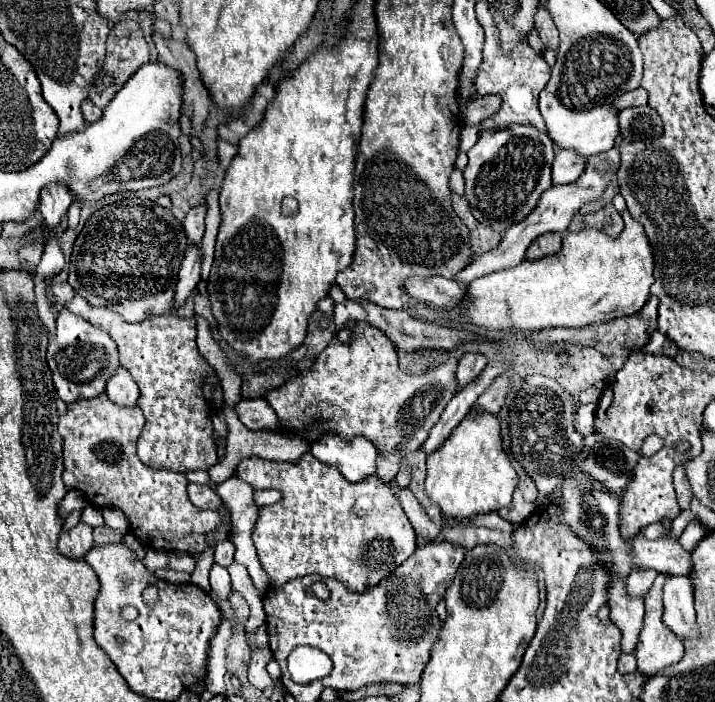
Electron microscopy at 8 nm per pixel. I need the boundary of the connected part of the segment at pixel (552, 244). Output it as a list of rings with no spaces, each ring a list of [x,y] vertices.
[[[544,233],[532,241],[532,245],[526,251],[526,259],[540,259],[540,257],[558,253],[560,249],[562,249],[562,235],[560,233]]]

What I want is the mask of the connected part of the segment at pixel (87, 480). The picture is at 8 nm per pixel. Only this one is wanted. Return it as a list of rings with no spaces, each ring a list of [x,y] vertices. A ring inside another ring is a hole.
[[[98,395],[94,399],[84,399],[78,403],[68,405],[68,413],[60,417],[58,423],[58,433],[62,435],[62,457],[64,457],[64,483],[68,489],[78,489],[82,491],[88,501],[94,503],[104,503],[108,507],[118,507],[130,521],[132,533],[142,541],[148,543],[154,549],[162,551],[178,551],[178,553],[188,553],[190,557],[198,559],[206,549],[208,549],[208,535],[216,533],[224,519],[230,519],[228,513],[222,509],[198,509],[190,503],[186,487],[188,479],[184,473],[176,471],[156,471],[148,465],[144,465],[138,455],[136,455],[136,441],[138,435],[142,433],[146,425],[146,419],[142,415],[140,407],[114,407],[106,395]]]

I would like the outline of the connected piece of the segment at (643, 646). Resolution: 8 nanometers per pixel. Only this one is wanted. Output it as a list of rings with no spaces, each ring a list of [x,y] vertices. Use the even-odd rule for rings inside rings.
[[[658,575],[646,595],[644,627],[640,631],[640,639],[634,651],[638,659],[638,671],[642,675],[656,675],[660,669],[672,663],[678,663],[678,659],[682,659],[682,639],[678,639],[662,623],[664,581],[666,581],[666,575]]]

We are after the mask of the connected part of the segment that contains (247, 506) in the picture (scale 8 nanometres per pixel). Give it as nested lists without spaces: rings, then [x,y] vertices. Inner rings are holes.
[[[230,477],[230,479],[226,479],[224,483],[216,485],[214,491],[216,491],[216,493],[220,495],[220,499],[228,505],[228,509],[231,513],[231,526],[228,539],[236,547],[234,561],[242,562],[244,564],[250,574],[254,586],[262,593],[265,593],[269,589],[269,576],[262,569],[258,555],[256,555],[256,548],[254,543],[252,543],[252,529],[254,529],[254,525],[256,525],[256,521],[258,521],[258,511],[260,511],[258,505],[254,503],[254,489],[252,489],[246,481],[238,479],[238,477]]]

